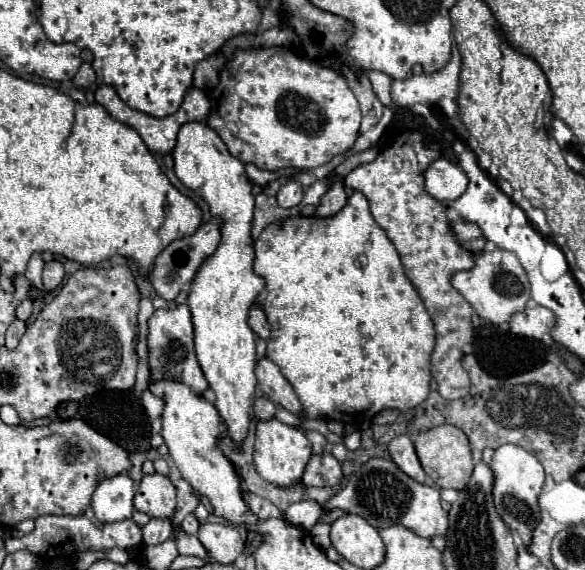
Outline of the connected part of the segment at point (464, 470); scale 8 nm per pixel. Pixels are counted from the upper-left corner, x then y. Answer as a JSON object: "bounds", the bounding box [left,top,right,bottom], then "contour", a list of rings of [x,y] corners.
{"bounds":[414,425,472,489],"contour":[[[440,425],[434,429],[428,429],[424,433],[420,433],[414,441],[416,445],[416,453],[418,459],[422,463],[422,469],[426,471],[428,477],[432,477],[432,481],[438,487],[452,487],[452,489],[462,489],[466,487],[470,475],[472,475],[472,453],[470,453],[470,445],[466,435],[454,427],[454,425]]]}

